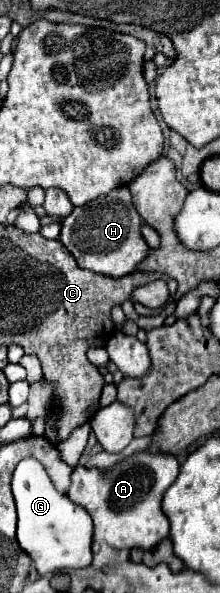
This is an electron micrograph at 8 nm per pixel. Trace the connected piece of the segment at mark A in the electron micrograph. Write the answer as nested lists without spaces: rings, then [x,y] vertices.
[[[136,452],[130,458],[122,460],[118,466],[114,466],[110,472],[100,472],[96,468],[84,468],[84,466],[76,466],[72,470],[72,484],[68,488],[68,498],[86,508],[86,512],[92,516],[94,520],[94,542],[92,542],[92,550],[98,552],[102,544],[110,544],[112,548],[140,548],[140,550],[152,550],[154,546],[158,546],[164,538],[168,538],[170,532],[170,524],[166,514],[160,508],[162,496],[168,490],[168,486],[176,480],[180,470],[180,464],[176,460],[176,456],[164,456],[160,452]]]

